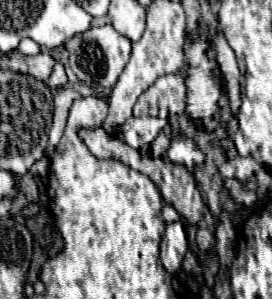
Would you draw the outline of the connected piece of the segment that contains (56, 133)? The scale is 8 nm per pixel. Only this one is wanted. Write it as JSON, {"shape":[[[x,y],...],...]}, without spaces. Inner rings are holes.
{"shape":[[[60,88],[54,96],[54,122],[52,122],[52,130],[50,130],[50,146],[48,150],[54,150],[56,144],[62,138],[64,126],[66,126],[66,118],[68,118],[68,110],[72,106],[74,100],[82,98],[80,92],[72,90],[72,88]]]}

